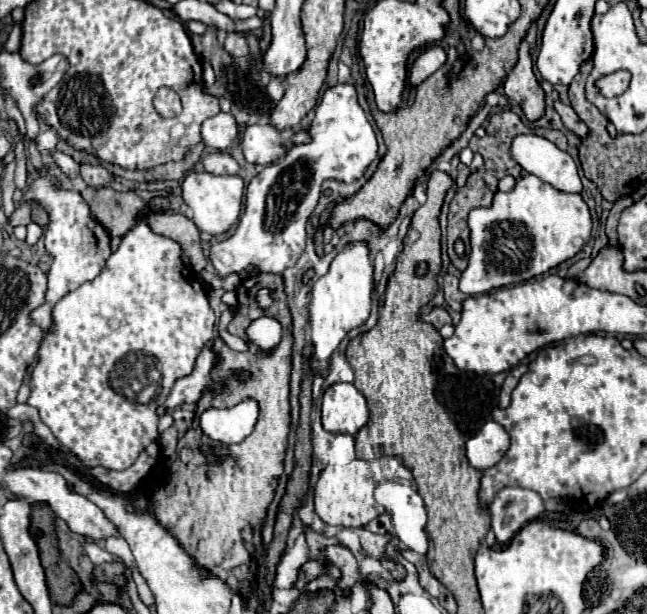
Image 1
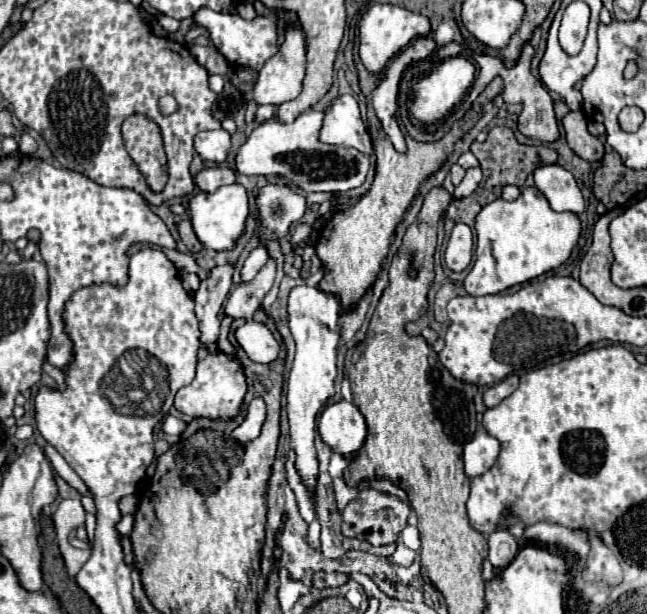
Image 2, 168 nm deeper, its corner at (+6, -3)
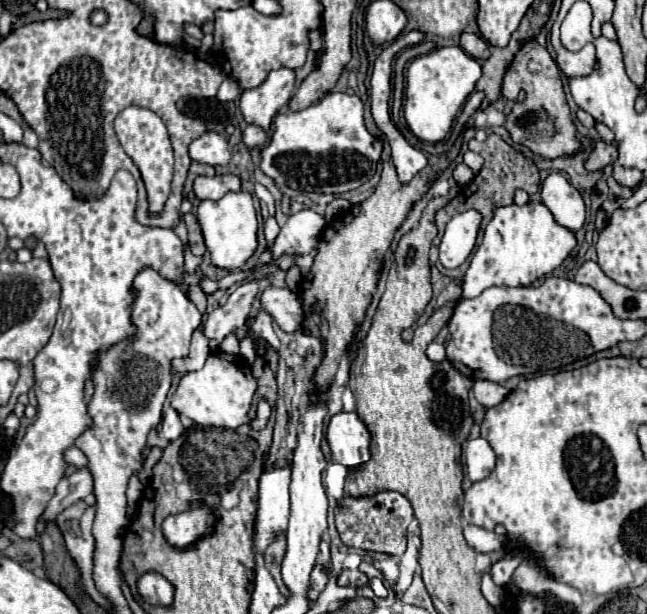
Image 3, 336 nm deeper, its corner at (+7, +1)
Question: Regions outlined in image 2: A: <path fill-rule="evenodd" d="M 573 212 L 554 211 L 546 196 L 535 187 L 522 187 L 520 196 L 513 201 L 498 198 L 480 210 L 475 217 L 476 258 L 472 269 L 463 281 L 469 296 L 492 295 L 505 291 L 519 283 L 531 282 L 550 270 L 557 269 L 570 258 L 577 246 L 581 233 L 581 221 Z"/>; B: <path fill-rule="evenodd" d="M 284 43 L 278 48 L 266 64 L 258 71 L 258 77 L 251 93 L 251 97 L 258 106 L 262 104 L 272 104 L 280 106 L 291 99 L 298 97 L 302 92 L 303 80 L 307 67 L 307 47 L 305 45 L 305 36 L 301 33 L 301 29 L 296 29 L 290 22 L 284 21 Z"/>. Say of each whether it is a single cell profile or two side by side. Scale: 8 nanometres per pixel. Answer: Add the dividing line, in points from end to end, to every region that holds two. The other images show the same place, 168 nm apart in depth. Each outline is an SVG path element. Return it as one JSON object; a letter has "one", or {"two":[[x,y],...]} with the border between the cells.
{"A":"one","B":"one"}

